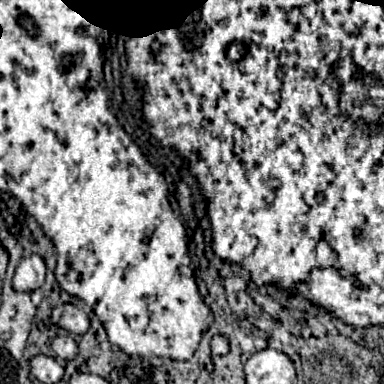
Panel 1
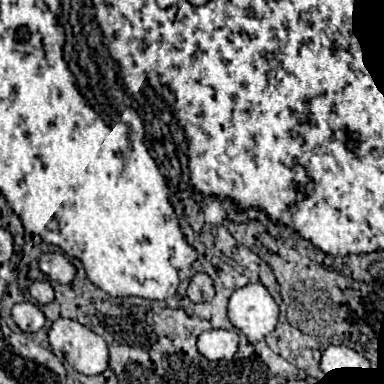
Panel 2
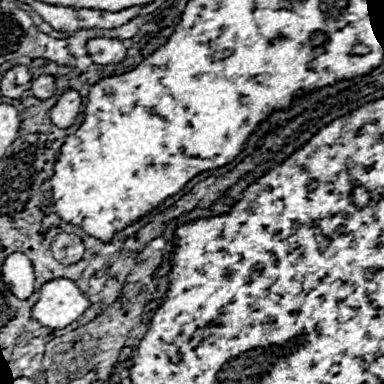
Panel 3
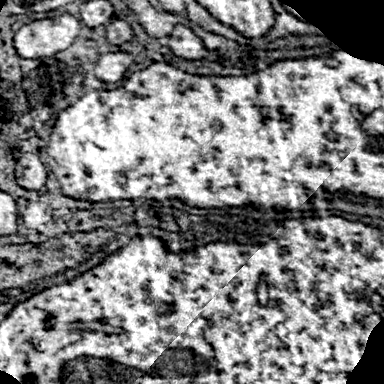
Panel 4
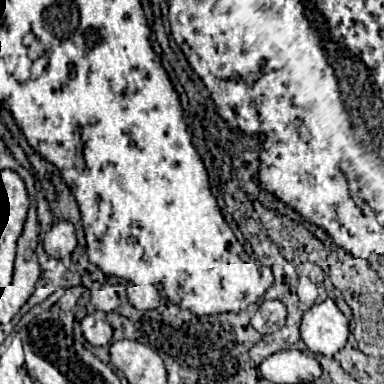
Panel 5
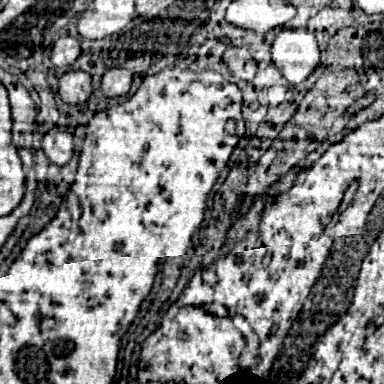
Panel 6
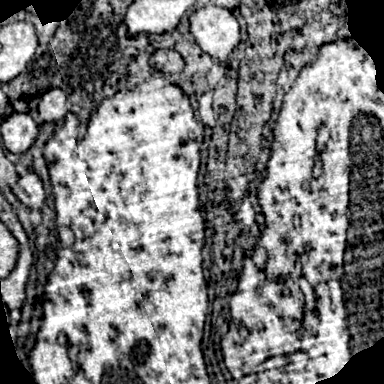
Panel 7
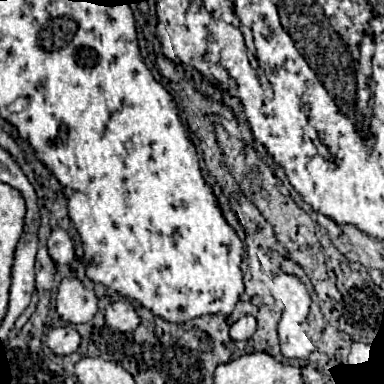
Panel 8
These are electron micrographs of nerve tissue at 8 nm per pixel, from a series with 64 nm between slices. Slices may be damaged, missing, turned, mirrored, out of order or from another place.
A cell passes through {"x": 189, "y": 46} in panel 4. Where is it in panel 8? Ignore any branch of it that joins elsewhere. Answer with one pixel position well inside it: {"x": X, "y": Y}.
{"x": 61, "y": 247}

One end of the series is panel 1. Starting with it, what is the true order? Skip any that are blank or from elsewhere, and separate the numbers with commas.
1, 2, 3, 4, 5, 6, 7, 8

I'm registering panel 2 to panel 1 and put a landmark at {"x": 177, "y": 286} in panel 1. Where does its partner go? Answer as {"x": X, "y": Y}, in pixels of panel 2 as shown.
{"x": 154, "y": 231}

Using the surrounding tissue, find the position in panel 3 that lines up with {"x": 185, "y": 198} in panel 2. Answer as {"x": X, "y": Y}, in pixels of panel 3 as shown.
{"x": 155, "y": 217}

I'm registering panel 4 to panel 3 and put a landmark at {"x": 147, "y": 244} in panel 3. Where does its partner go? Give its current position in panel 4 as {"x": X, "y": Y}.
{"x": 94, "y": 217}

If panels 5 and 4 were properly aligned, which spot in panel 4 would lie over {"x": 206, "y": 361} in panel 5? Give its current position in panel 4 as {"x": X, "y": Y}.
{"x": 22, "y": 98}

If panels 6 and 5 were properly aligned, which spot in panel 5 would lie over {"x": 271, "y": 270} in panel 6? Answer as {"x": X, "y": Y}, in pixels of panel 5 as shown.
{"x": 305, "y": 113}

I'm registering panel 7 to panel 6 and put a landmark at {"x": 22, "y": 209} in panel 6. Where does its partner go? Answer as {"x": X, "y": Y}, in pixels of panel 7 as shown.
{"x": 18, "y": 261}

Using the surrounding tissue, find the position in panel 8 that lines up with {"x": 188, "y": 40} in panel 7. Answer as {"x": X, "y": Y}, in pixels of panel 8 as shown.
{"x": 267, "y": 339}

